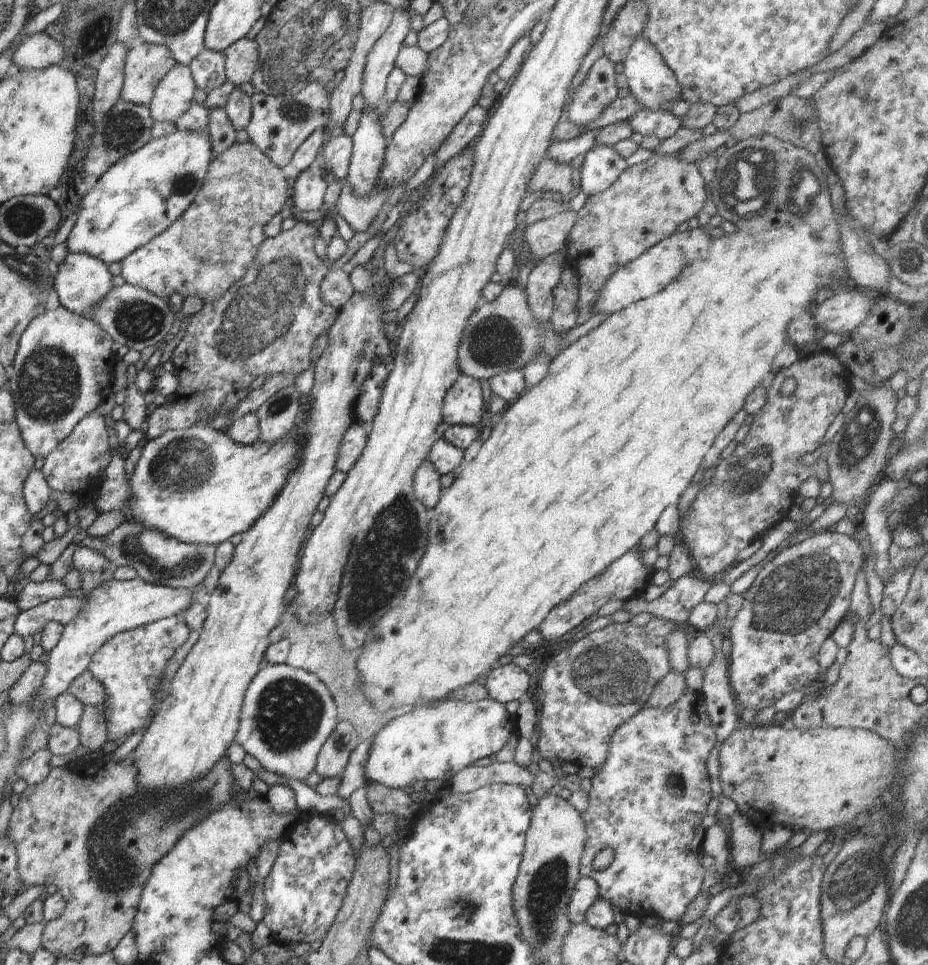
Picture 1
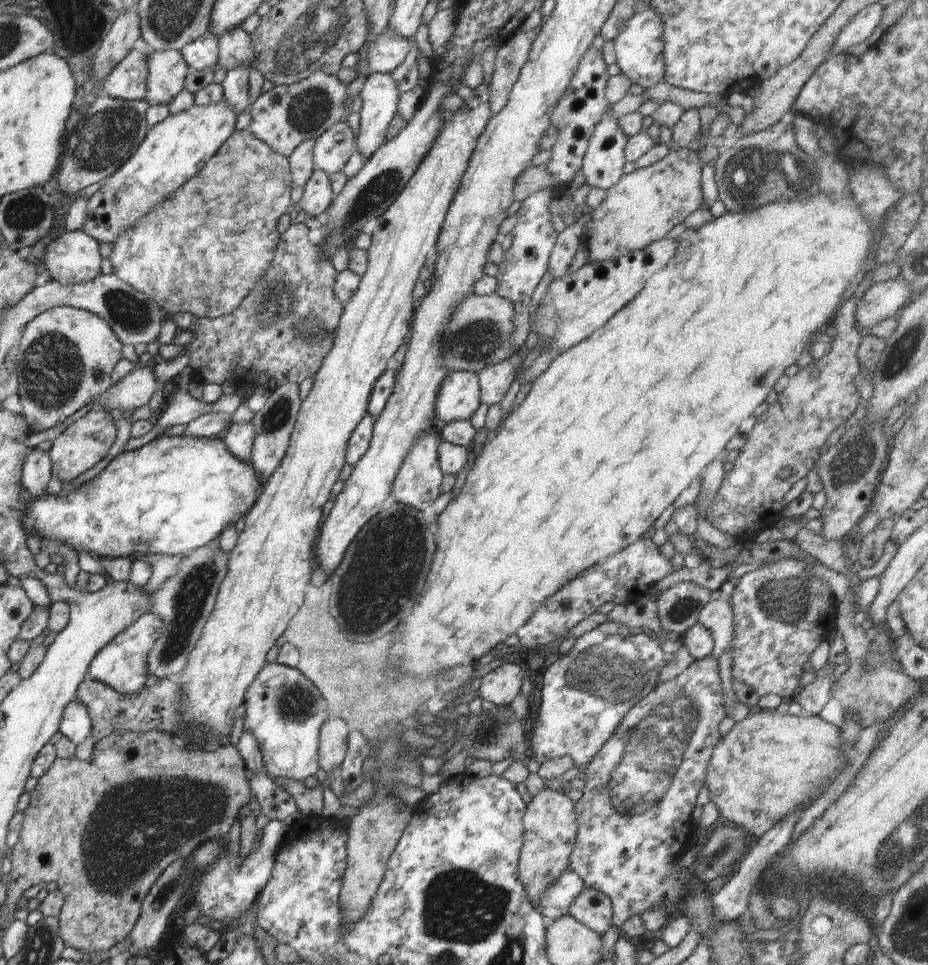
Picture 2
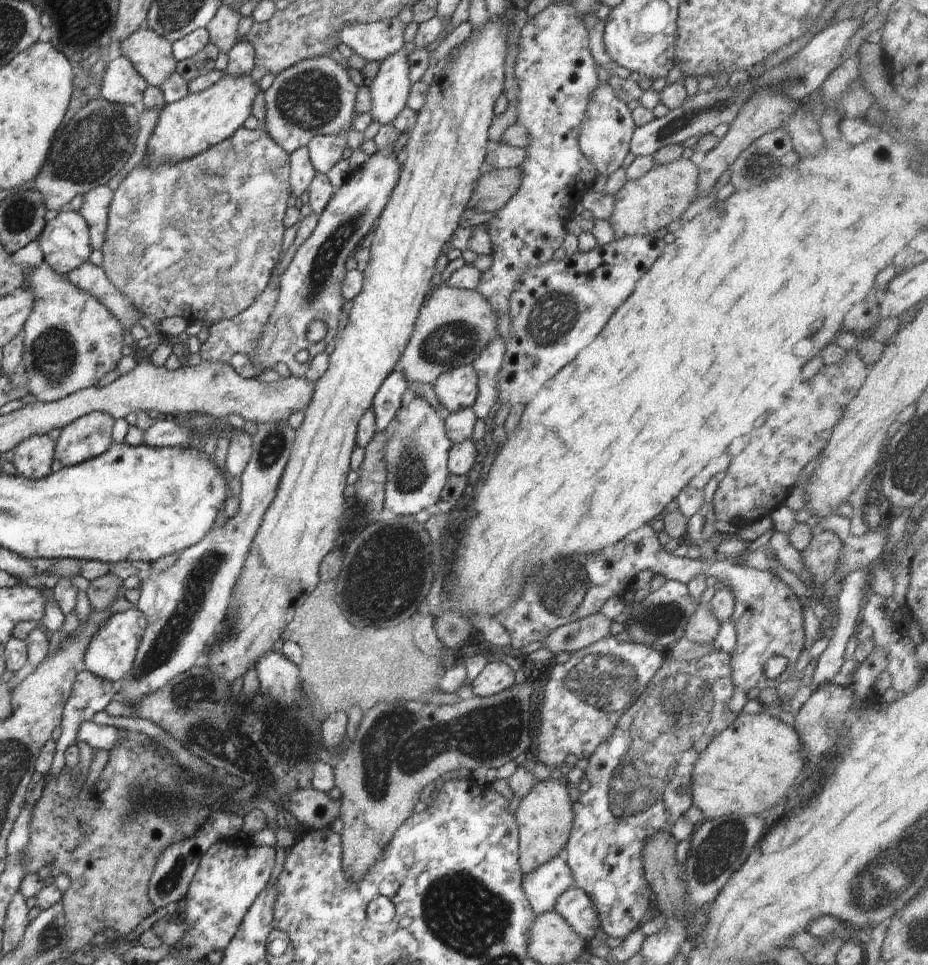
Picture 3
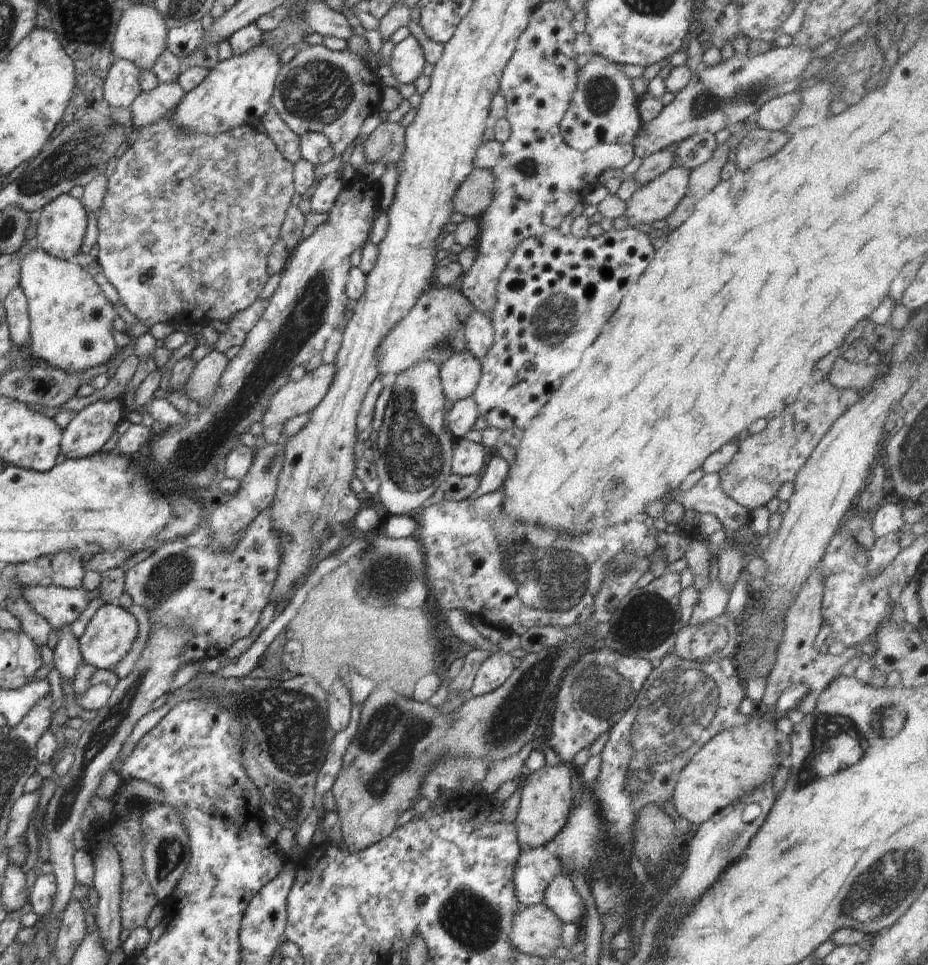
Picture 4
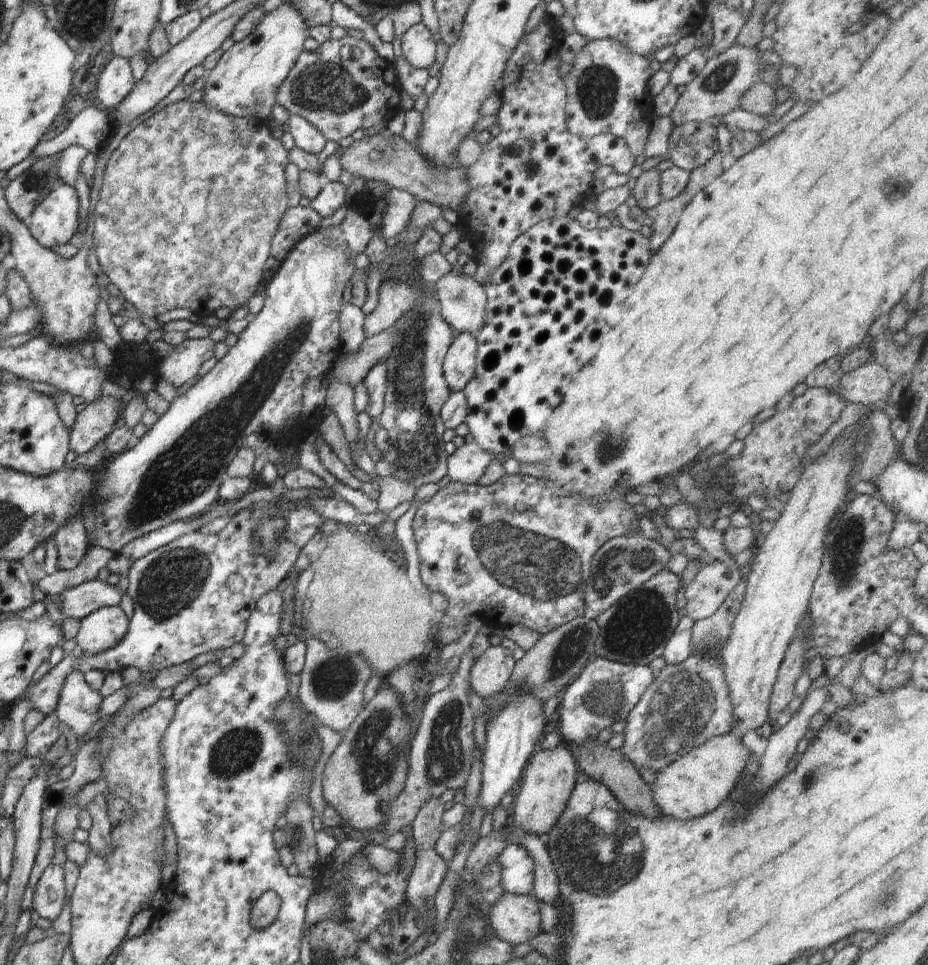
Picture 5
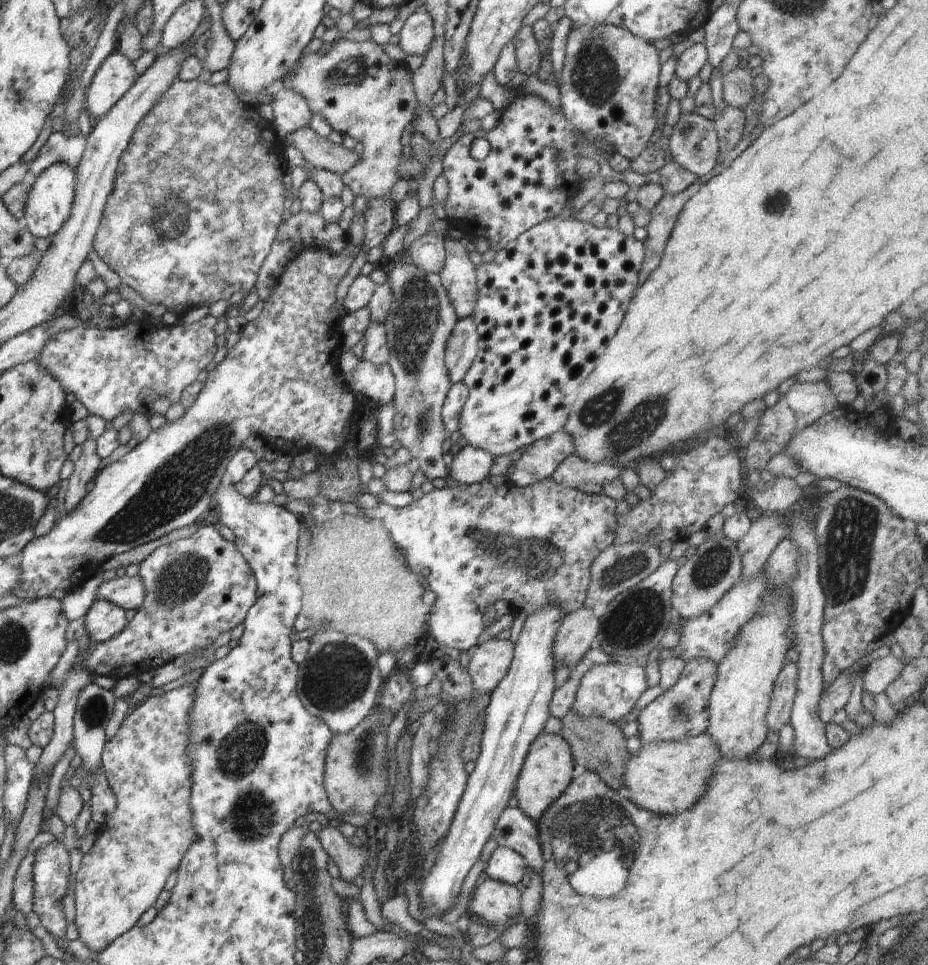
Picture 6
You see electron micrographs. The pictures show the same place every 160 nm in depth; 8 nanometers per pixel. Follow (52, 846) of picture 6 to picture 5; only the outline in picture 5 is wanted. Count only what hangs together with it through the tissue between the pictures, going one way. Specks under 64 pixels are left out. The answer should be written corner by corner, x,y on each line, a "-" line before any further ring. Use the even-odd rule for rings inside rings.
48,866
35,886
31,908
35,916
51,921
58,918
64,906
65,888
62,867

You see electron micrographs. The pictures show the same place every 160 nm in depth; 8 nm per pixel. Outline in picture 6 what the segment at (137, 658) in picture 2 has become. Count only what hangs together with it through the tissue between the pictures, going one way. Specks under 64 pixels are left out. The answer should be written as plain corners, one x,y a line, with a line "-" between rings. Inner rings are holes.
94,601
84,617
85,634
94,643
103,643
120,634
127,625
126,611
108,601

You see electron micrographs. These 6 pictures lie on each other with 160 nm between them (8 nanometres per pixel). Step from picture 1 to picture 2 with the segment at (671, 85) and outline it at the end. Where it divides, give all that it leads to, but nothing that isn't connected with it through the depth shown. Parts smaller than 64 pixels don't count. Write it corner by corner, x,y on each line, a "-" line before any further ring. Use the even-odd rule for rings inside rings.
645,4
642,9
636,11
616,36
613,44
616,62
632,83
642,86
645,90
664,82
663,24
652,7

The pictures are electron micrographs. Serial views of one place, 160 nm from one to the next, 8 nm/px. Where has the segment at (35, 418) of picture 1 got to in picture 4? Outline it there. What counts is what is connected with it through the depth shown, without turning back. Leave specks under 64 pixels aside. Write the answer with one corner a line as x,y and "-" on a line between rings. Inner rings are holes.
35,249
24,256
19,286
26,296
29,311
31,344
27,348
38,363
74,374
94,367
108,369
118,360
121,350
112,334
117,312
86,268
74,260
59,260
41,249

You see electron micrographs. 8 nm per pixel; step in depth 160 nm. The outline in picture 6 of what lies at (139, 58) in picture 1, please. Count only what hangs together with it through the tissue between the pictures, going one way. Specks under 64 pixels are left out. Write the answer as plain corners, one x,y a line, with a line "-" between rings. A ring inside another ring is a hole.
113,50
100,64
85,92
85,107
91,117
100,118
134,84
134,64
119,50

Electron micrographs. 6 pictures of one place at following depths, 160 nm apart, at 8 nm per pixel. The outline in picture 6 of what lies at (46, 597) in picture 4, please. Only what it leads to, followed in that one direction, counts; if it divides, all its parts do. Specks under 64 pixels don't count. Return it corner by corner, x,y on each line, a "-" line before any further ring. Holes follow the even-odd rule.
139,576
116,577
100,584
95,601
108,601
122,607
125,611
130,608
138,610
145,597
145,587

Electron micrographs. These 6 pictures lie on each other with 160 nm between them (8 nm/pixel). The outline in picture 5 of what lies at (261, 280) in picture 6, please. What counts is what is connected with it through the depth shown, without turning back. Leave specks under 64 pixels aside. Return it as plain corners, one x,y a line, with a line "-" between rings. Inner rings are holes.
297,205
288,207
280,221
278,232
272,240
271,251
265,262
263,285
272,280
280,265
287,259
296,243
311,232
322,228
319,226
321,216
311,207

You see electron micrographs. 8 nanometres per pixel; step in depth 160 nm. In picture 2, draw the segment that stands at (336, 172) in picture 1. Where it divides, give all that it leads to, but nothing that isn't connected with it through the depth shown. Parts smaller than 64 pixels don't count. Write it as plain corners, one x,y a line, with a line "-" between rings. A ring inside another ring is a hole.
338,122
315,140
315,147
312,151
315,170
324,171
327,175
343,170
355,150
354,132
347,122

